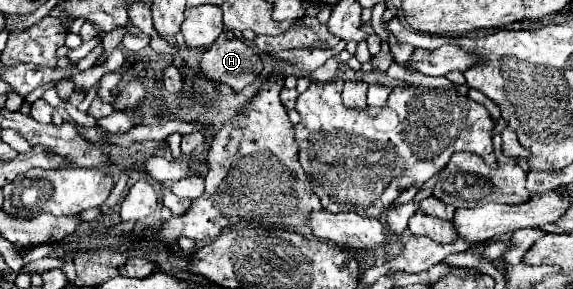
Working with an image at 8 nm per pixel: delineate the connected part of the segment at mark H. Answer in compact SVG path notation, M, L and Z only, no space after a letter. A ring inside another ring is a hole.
M217 40L211 48L207 48L205 52L201 52L201 70L211 78L211 80L219 80L223 84L229 84L233 90L243 90L249 84L255 82L255 78L261 74L263 70L263 62L257 56L257 52L245 42L245 40Z

